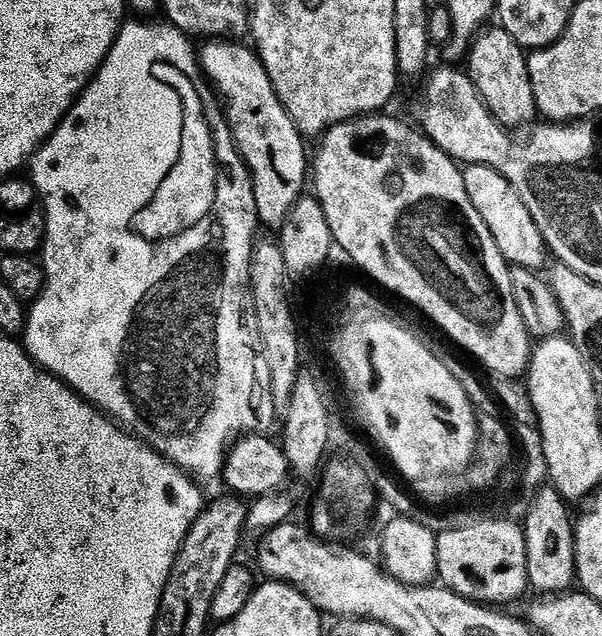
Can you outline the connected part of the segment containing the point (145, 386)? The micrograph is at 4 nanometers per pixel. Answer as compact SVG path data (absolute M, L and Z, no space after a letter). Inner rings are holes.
M128 20L128 21L125 21L125 23L124 23L124 25L123 25L123 27L122 27L122 29L121 29L121 32L120 32L120 35L119 35L119 36L117 36L117 37L116 37L116 43L114 43L114 44L113 44L113 46L112 46L112 47L111 47L111 48L110 48L110 52L109 52L109 53L108 53L108 55L107 55L107 56L106 56L106 60L105 60L105 61L104 61L104 62L103 62L103 64L102 64L102 65L100 65L100 70L99 70L99 71L98 71L98 73L97 73L97 74L96 74L96 75L95 75L95 77L93 77L93 78L92 78L92 80L91 80L91 82L89 82L89 83L88 83L88 86L87 86L87 87L86 87L86 89L84 89L84 93L83 93L83 94L81 94L81 95L80 95L80 97L79 97L79 98L77 98L77 99L76 99L76 102L75 102L75 103L74 103L74 104L73 104L73 105L72 105L72 106L71 106L71 107L70 107L70 108L69 108L69 110L68 110L68 115L66 115L66 117L64 117L64 119L62 119L62 121L61 121L61 122L60 122L60 126L59 126L59 127L58 127L58 128L57 128L57 130L56 130L56 131L54 131L54 133L52 133L52 135L50 135L50 137L49 137L49 138L48 138L48 141L47 141L47 142L45 142L45 143L44 143L44 145L43 145L43 146L41 146L41 147L40 147L40 149L39 149L39 150L37 150L37 151L36 151L36 153L35 153L35 154L33 154L33 155L32 155L32 157L31 157L31 159L30 159L30 167L31 167L31 166L32 166L32 175L30 175L30 181L31 181L31 184L32 184L32 187L33 187L33 188L35 188L35 189L36 189L36 193L37 193L37 195L39 195L39 197L40 197L40 198L41 198L41 199L42 199L42 205L43 205L43 208L44 208L44 244L43 244L43 247L42 247L42 255L43 255L43 254L44 254L44 258L43 258L43 257L42 257L42 265L43 265L43 268L44 268L44 287L43 287L43 288L42 288L42 292L41 292L41 293L40 293L40 295L38 295L38 297L36 297L36 300L35 300L35 302L33 302L33 303L31 303L31 305L29 305L29 306L28 306L28 307L27 307L27 310L26 310L26 311L27 311L27 322L26 322L26 324L25 324L25 326L24 326L24 331L23 331L23 333L22 333L22 345L23 345L23 347L24 347L24 349L25 349L25 350L27 350L27 351L28 351L28 354L29 354L29 356L30 356L30 357L32 357L32 361L33 361L33 362L35 362L35 363L36 363L36 365L37 365L37 366L39 366L39 367L40 367L40 369L42 369L42 370L47 370L47 371L48 371L48 373L50 373L50 374L53 374L53 375L54 375L54 376L55 376L55 378L58 378L58 379L60 379L60 381L61 381L61 382L63 382L63 383L64 383L64 385L65 385L65 386L68 386L68 387L69 387L69 388L70 388L70 389L72 389L72 390L75 390L75 391L76 391L76 393L77 393L77 394L79 394L79 395L80 395L80 397L81 397L81 398L85 398L85 400L86 400L86 401L88 401L88 402L90 402L90 403L92 403L92 405L93 405L93 406L95 406L95 407L96 407L96 409L97 409L97 410L102 410L102 411L104 411L104 413L105 413L105 414L107 414L107 415L108 415L108 417L109 417L109 418L111 418L111 419L112 419L112 421L113 421L113 422L115 422L115 423L117 423L117 424L119 424L119 425L120 425L120 426L121 426L121 427L123 427L123 429L125 429L125 430L127 430L127 431L129 431L129 432L130 432L130 431L131 431L131 433L132 433L132 434L133 434L133 435L135 435L135 437L137 437L137 438L139 438L139 439L140 439L140 441L141 441L141 442L145 442L145 443L146 443L146 444L147 444L147 446L148 446L148 447L150 447L150 448L151 448L151 450L157 450L157 452L158 452L158 453L159 453L159 454L161 454L161 455L162 455L162 456L163 456L163 458L166 458L166 459L168 459L168 461L169 461L169 462L173 462L173 464L174 464L174 465L175 465L175 466L179 466L179 467L180 467L180 469L181 469L181 470L183 470L183 471L185 471L185 472L187 472L187 473L188 473L188 474L189 474L189 475L192 475L192 476L195 476L195 477L196 477L196 478L197 478L197 479L200 479L200 478L216 478L216 479L219 479L219 478L220 478L220 477L221 477L221 475L223 475L223 472L224 472L224 465L225 465L225 459L226 459L226 455L227 455L227 454L228 454L228 453L229 453L229 450L230 450L230 447L231 447L231 446L232 446L232 445L233 445L233 442L234 442L234 440L236 440L236 439L239 439L239 438L240 438L240 437L241 437L241 436L244 436L244 435L247 435L247 434L254 434L254 433L257 433L257 432L258 432L258 431L259 431L259 430L260 430L260 429L261 429L261 428L259 428L259 427L260 427L260 426L261 426L261 424L262 424L262 422L263 422L263 421L264 421L264 420L266 420L266 419L268 419L268 418L269 418L269 417L270 417L270 416L271 416L271 415L272 415L272 416L273 416L273 414L274 414L274 409L273 409L273 402L272 402L272 395L271 395L271 394L270 394L270 393L269 393L269 391L266 391L266 390L263 390L263 387L262 387L262 390L261 390L261 388L260 388L260 382L259 382L259 378L260 378L260 374L261 374L261 378L262 378L262 354L261 354L261 351L260 351L260 349L261 349L261 341L260 341L260 339L259 339L259 337L258 337L258 333L257 333L257 324L256 324L256 322L255 322L255 321L254 321L254 318L253 318L253 315L252 315L252 314L251 314L251 313L250 313L250 287L249 287L249 282L250 282L250 280L251 280L251 258L252 258L252 251L253 251L253 245L254 245L254 239L255 239L255 238L256 238L256 237L257 237L257 235L256 235L256 236L255 236L255 234L256 234L256 230L257 230L257 231L258 231L258 219L257 219L257 217L256 217L256 205L255 205L255 204L254 204L254 192L253 192L253 191L252 191L252 176L251 176L251 174L249 174L249 173L248 173L248 175L247 175L247 176L246 176L246 177L245 177L245 178L244 178L244 185L243 185L243 186L240 186L240 174L236 174L236 182L233 182L233 180L232 180L232 174L222 174L222 178L224 178L224 179L225 179L225 180L226 180L226 181L228 181L228 182L232 182L232 186L228 186L228 194L217 194L217 196L218 196L218 197L220 197L220 218L221 218L221 226L216 226L216 222L208 222L208 226L200 226L200 230L196 230L196 233L193 233L193 234L184 234L184 238L176 238L176 242L164 242L164 246L148 246L148 242L147 242L147 241L146 241L146 242L140 242L140 239L139 239L139 238L136 238L136 237L135 237L135 235L131 235L131 233L130 233L130 232L129 232L129 230L127 230L127 225L128 225L128 219L129 219L129 217L130 217L130 216L131 216L131 215L132 215L132 214L135 214L135 213L136 213L136 210L138 210L138 209L139 209L139 208L140 208L140 206L142 206L142 205L143 205L143 206L146 206L146 201L148 201L148 198L151 198L151 197L152 197L152 192L153 192L153 190L155 190L155 189L156 189L156 186L157 186L157 183L158 183L158 182L160 182L160 178L164 178L164 173L167 173L167 171L168 171L168 167L169 167L169 166L172 166L172 162L176 162L176 150L180 150L180 136L181 136L181 132L180 132L180 98L176 98L176 94L173 94L173 92L172 92L172 90L169 90L169 88L168 88L168 86L165 86L165 80L167 80L167 82L168 82L168 84L172 84L172 86L174 86L174 88L178 88L178 90L182 90L182 98L184 98L184 102L186 102L186 126L184 126L184 130L183 130L183 134L184 134L184 146L183 146L183 149L182 149L182 150L181 150L181 151L182 151L182 158L180 158L180 162L178 162L178 166L176 166L176 170L174 170L174 174L172 174L172 176L170 176L170 178L168 178L168 182L165 182L165 183L164 183L164 186L168 186L168 188L166 188L166 190L164 190L164 192L158 192L158 200L156 200L156 202L152 202L152 204L148 204L148 208L150 208L150 212L140 212L140 214L138 214L138 218L134 218L134 220L136 220L136 228L138 228L138 230L140 230L140 232L144 232L144 234L150 234L150 236L160 236L160 234L172 234L172 232L178 232L178 230L182 230L182 228L186 228L186 226L190 226L190 224L194 224L194 222L196 222L196 220L198 220L198 218L200 218L200 216L202 216L202 214L204 214L204 212L206 212L206 210L209 210L209 209L210 209L210 208L211 208L211 207L212 207L212 182L219 182L219 179L220 179L220 166L222 166L222 165L224 165L224 164L225 164L225 162L228 162L228 164L227 164L227 166L225 166L225 167L224 167L224 168L222 168L222 170L240 170L240 169L241 169L241 168L243 168L243 167L245 167L245 165L244 165L244 160L243 160L243 158L241 158L241 157L240 157L240 152L239 152L239 150L237 150L237 149L235 149L235 148L233 148L233 146L234 146L234 143L233 143L233 141L232 141L232 131L231 131L231 130L229 130L229 129L228 129L228 120L227 120L227 118L225 118L225 117L224 117L224 116L223 116L223 115L220 115L220 116L219 116L219 117L218 117L218 119L217 119L217 121L216 121L216 122L215 122L215 127L214 127L214 128L213 128L213 130L212 130L212 131L211 131L211 130L206 130L206 126L204 126L204 122L202 122L202 108L200 108L200 100L198 100L198 96L196 96L196 92L194 92L194 88L192 88L192 84L190 84L190 82L188 82L188 80L186 80L186 75L185 75L185 74L187 74L187 73L191 73L191 72L194 72L194 70L195 70L195 69L196 69L196 68L197 68L197 66L198 66L198 54L197 54L197 51L196 51L196 50L195 50L195 49L194 49L194 46L193 46L193 50L192 50L192 46L191 46L191 44L190 44L190 43L192 43L192 42L191 42L191 41L190 41L190 38L189 38L189 36L188 36L188 35L187 35L187 34L184 34L184 33L183 33L183 32L182 32L182 31L180 31L180 30L178 30L178 29L176 29L176 28L175 28L175 26L173 26L173 25L172 25L172 24L171 24L171 23L170 23L170 22L169 22L169 21L167 21L167 20L161 20L161 22L152 22L152 21L156 21L156 20L134 20L134 21L138 21L138 22L132 22L132 20ZM222 138L225 138L225 139L226 139L226 141L224 141L224 146L225 146L225 147L226 147L226 148L233 148L233 149L232 149L232 151L230 151L230 153L228 153L228 158L223 158L223 160L221 160L221 161L219 161L219 160L218 160L218 153L217 153L217 145L216 145L216 142L217 142L217 141L218 141L218 140L219 140L219 139L222 139Z

